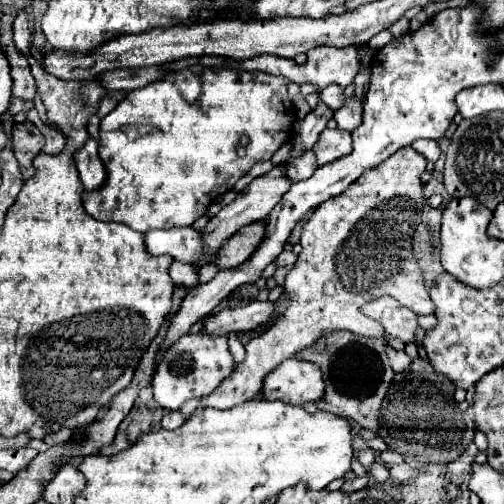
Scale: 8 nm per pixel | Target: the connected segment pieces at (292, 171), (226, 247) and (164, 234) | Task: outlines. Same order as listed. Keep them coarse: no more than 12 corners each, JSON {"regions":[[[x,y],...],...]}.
{"regions":[[[313,151],[288,165],[290,181],[308,179],[318,167]],[[264,223],[236,231],[216,257],[218,269],[244,263],[264,239]],[[192,227],[144,233],[152,255],[204,259],[202,235]]]}

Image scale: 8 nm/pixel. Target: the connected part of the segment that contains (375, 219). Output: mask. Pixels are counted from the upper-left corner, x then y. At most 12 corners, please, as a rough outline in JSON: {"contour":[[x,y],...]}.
{"contour":[[404,147],[302,227],[286,311],[200,399],[260,399],[326,331],[436,307],[412,257],[428,161]]}

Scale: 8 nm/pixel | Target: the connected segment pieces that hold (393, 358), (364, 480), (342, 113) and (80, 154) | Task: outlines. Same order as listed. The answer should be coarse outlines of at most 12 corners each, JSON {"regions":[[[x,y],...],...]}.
{"regions":[[[386,347],[390,367],[402,373],[410,365],[410,357],[404,351]],[[370,475],[345,481],[341,491],[352,493],[368,487]],[[346,99],[334,121],[352,133],[362,121],[362,101]],[[94,137],[76,151],[74,163],[86,191],[104,183],[106,169]]]}

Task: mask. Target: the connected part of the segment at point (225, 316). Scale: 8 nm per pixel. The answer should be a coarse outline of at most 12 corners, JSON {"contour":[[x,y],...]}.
{"contour":[[270,301],[222,309],[204,319],[208,335],[256,329],[272,317]]}

